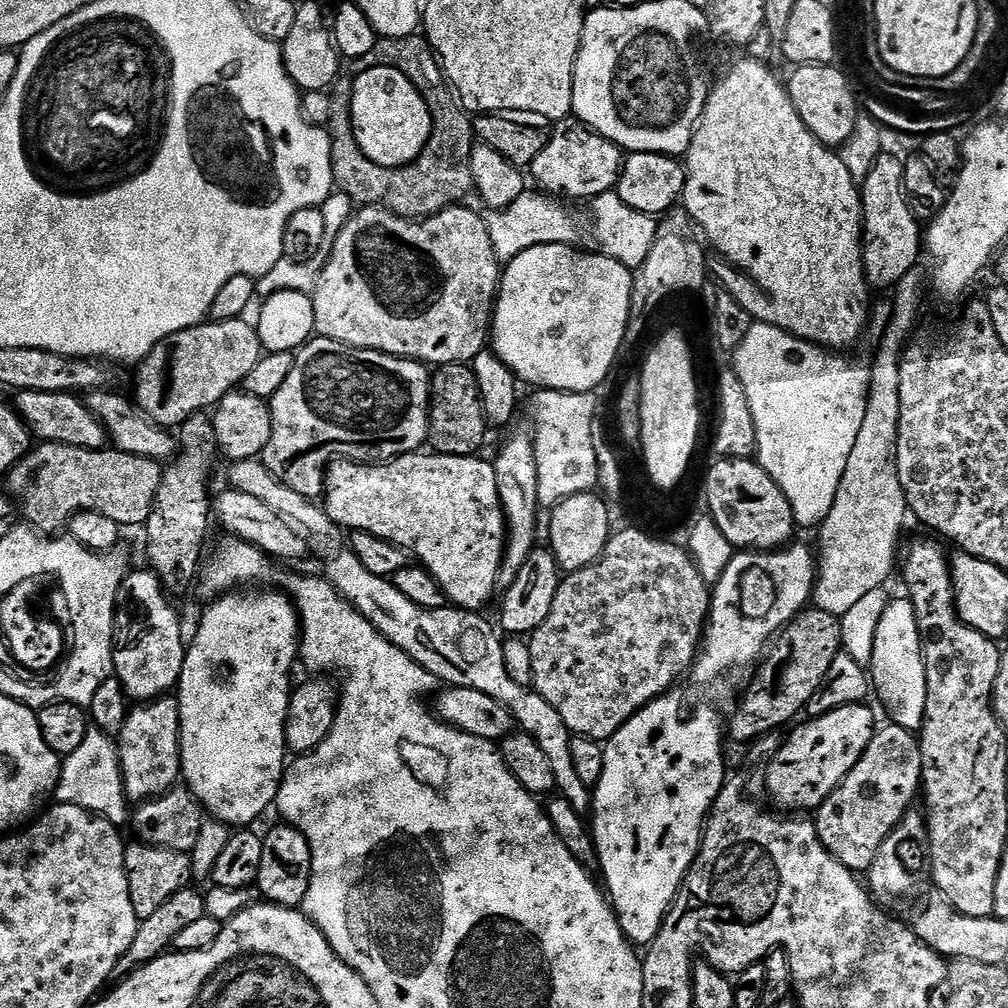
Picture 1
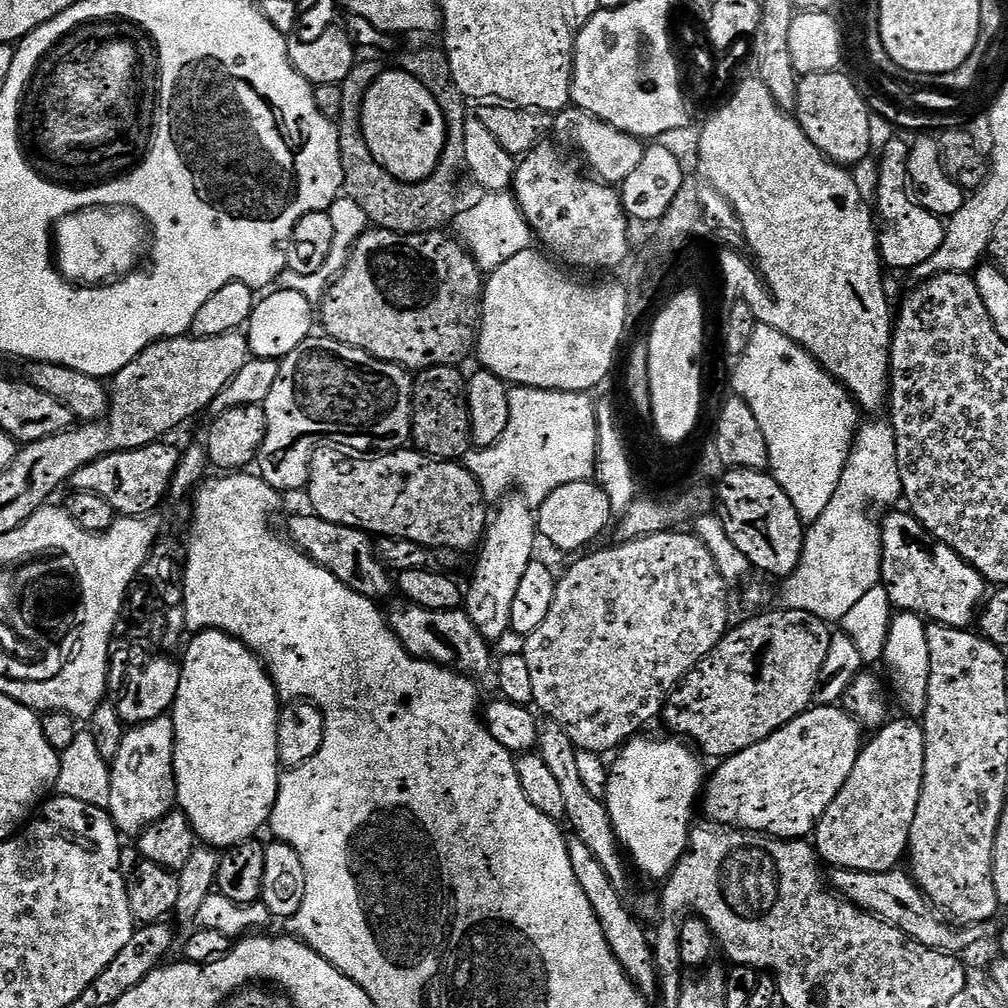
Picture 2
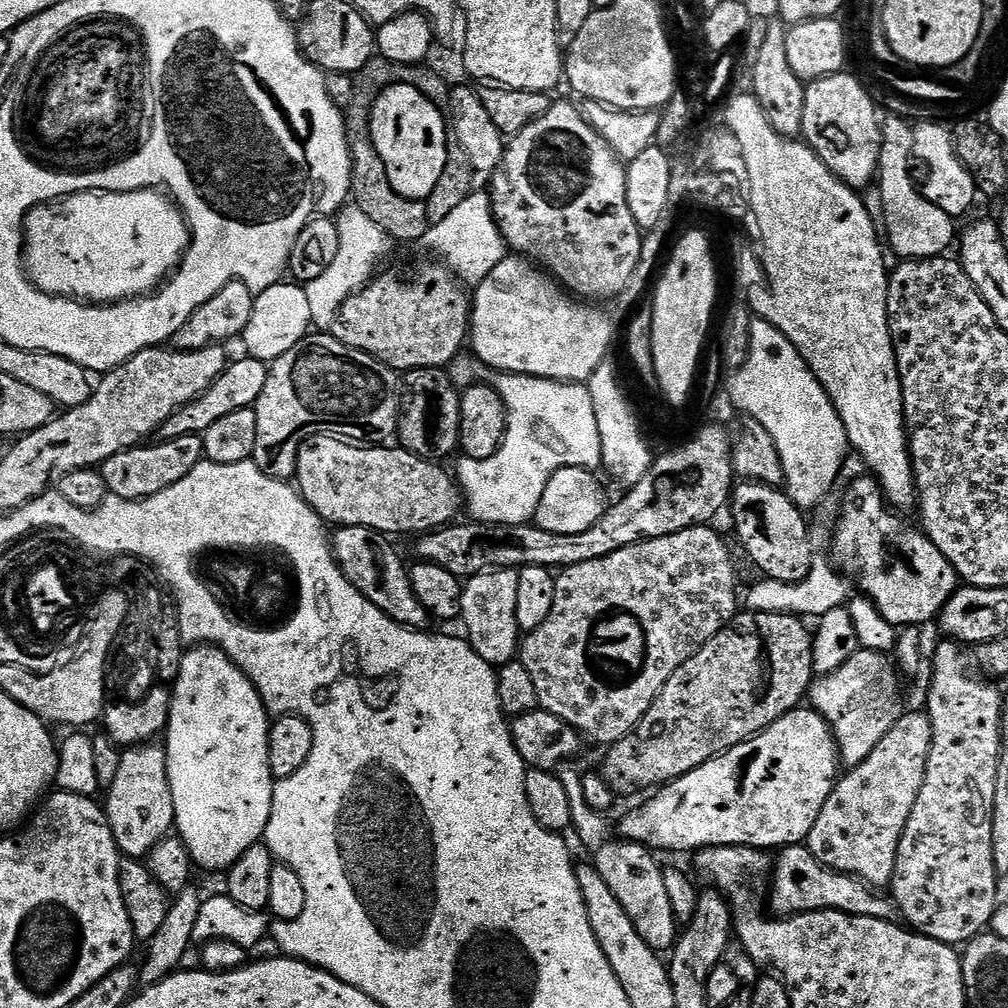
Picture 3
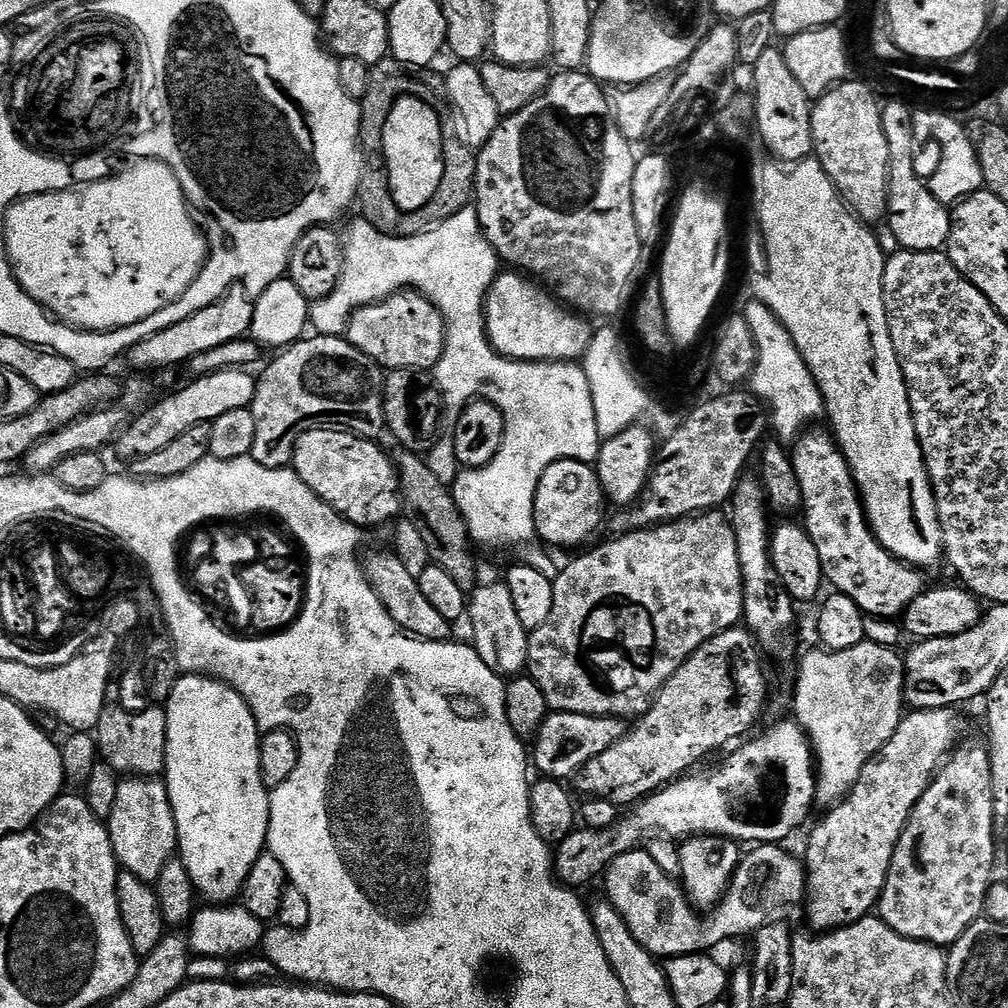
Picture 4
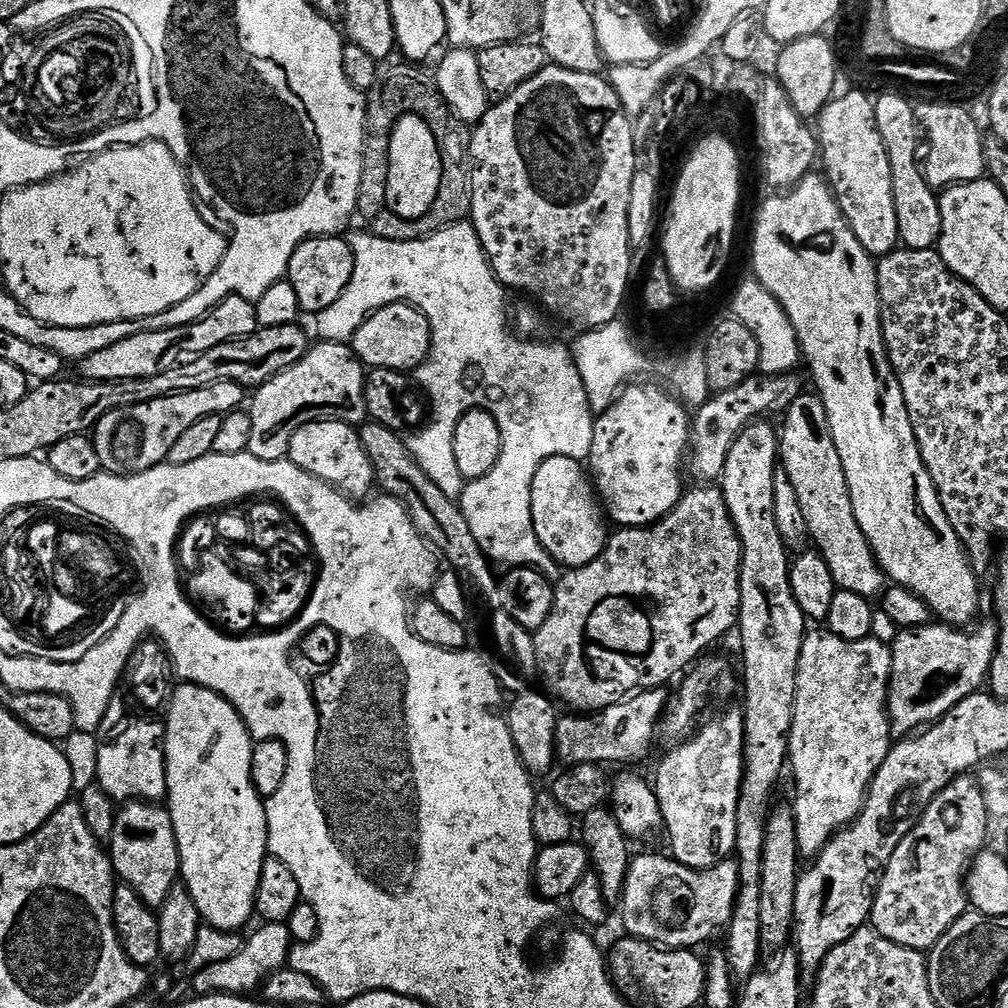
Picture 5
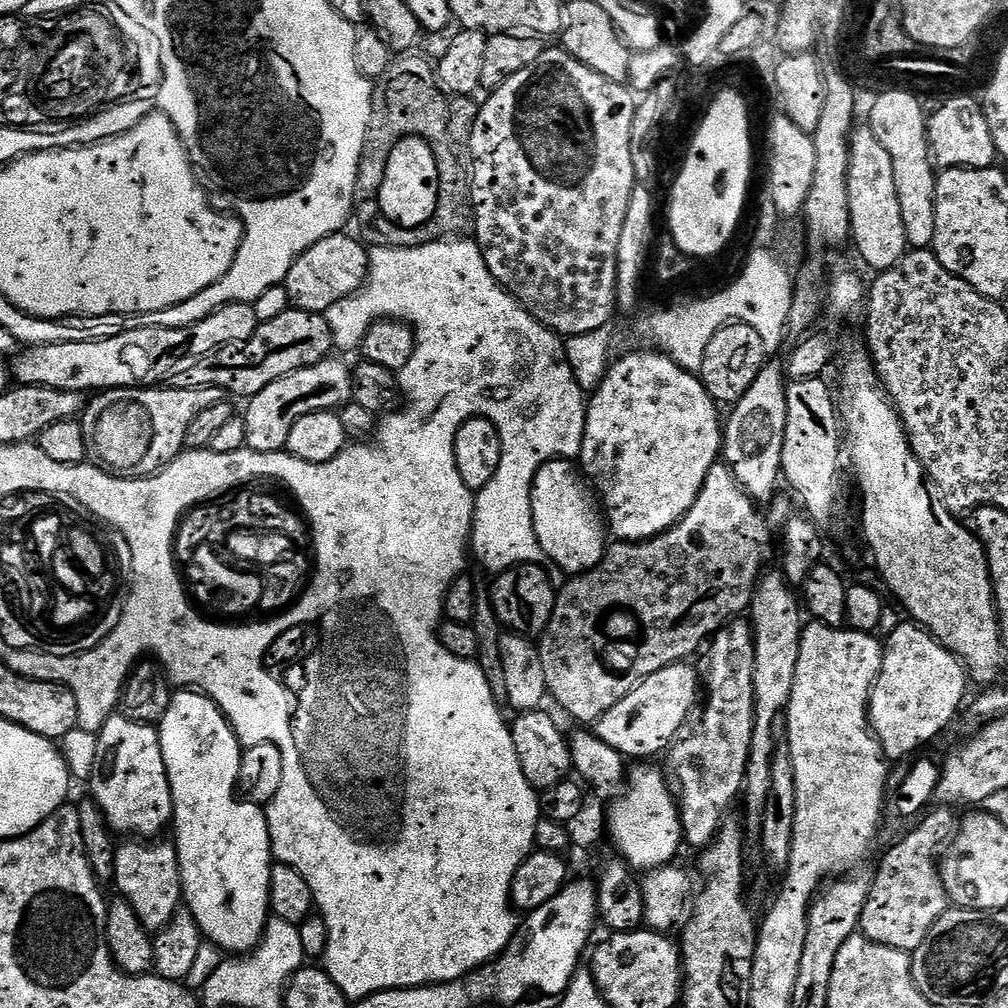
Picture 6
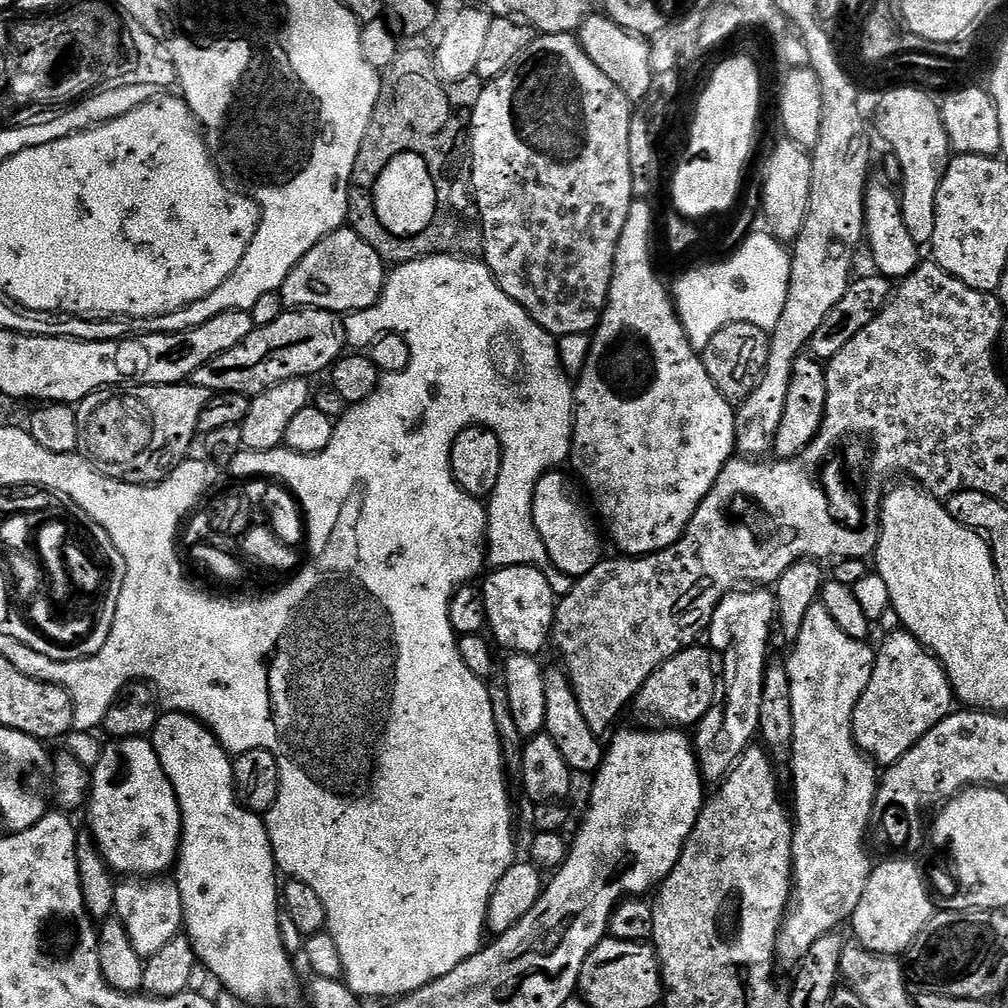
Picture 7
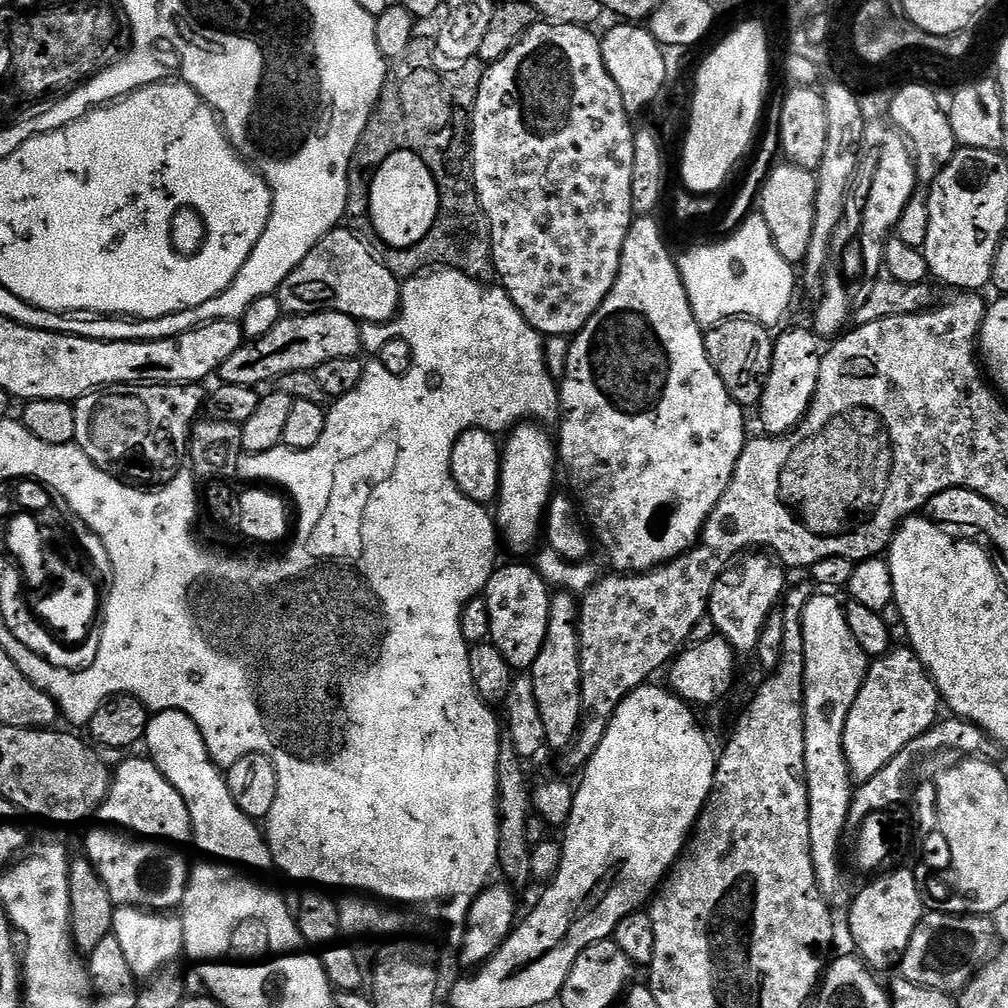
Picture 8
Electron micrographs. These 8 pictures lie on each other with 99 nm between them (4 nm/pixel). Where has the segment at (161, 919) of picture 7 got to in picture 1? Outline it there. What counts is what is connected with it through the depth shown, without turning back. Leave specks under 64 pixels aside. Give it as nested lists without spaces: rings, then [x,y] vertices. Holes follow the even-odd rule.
[[[161,698],[140,702],[129,711],[118,737],[120,769],[129,801],[147,802],[171,792],[182,776],[180,766],[180,701]]]

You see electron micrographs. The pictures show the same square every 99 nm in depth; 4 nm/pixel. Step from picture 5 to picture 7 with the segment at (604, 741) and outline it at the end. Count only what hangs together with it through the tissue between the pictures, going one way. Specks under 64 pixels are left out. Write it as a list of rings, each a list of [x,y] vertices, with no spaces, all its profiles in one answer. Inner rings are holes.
[[[693,646],[674,654],[640,687],[634,701],[637,708],[648,720],[660,720],[664,726],[696,724],[718,700],[718,668],[712,665],[713,653],[707,647]]]

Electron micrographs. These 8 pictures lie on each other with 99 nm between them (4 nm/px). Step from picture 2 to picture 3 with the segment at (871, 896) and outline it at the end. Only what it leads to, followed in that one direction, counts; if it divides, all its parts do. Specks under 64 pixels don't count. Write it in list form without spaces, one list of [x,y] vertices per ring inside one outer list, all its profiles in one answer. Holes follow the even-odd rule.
[[[789,844],[787,848],[779,849],[770,873],[771,884],[770,908],[780,918],[798,916],[802,912],[845,912],[851,916],[890,921],[895,921],[898,916],[895,903],[887,895],[881,894],[856,876],[818,862],[818,858],[814,858],[814,854],[804,844]]]

